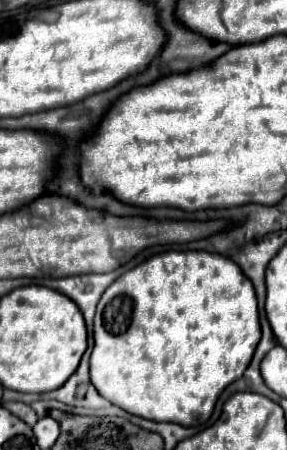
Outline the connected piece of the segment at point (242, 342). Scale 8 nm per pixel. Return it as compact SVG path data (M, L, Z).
M187 250L187 252L163 252L163 254L155 254L151 258L147 258L145 262L141 262L139 266L127 270L121 274L119 280L115 280L101 296L99 304L97 304L97 314L95 314L95 324L93 324L93 352L91 352L91 360L89 360L89 374L91 374L91 382L93 386L99 390L99 394L103 394L103 398L107 398L111 404L115 404L117 408L147 418L147 420L155 420L155 422L177 422L181 426L195 426L201 422L207 422L215 400L219 398L219 394L235 380L239 380L245 372L245 368L249 366L253 352L261 340L261 326L259 326L259 316L257 316L257 296L255 296L255 288L251 286L251 282L247 282L247 276L239 270L239 266L235 266L235 262L231 262L229 258L223 258L221 254L211 254L211 252L197 252L197 250Z

